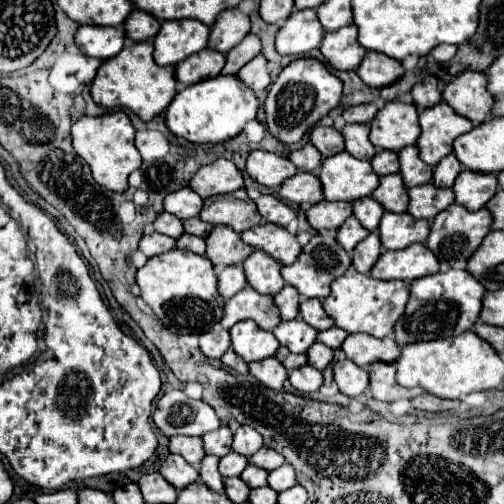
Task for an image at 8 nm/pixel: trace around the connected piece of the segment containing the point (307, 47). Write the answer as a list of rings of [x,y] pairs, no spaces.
[[[313,9],[293,11],[275,37],[275,47],[281,55],[305,55],[321,45],[323,27]]]

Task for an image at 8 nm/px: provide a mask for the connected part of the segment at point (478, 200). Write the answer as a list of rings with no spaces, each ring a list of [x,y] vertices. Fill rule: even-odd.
[[[463,169],[453,185],[455,201],[469,211],[477,211],[485,207],[485,203],[495,195],[497,187],[497,173],[491,173],[491,177],[479,177],[479,173],[467,173],[467,169]]]

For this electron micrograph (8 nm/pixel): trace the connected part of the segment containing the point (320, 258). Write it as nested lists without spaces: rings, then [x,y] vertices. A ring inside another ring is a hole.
[[[313,235],[313,239],[303,247],[297,261],[291,265],[285,265],[281,269],[283,279],[293,285],[303,297],[317,297],[325,299],[331,293],[331,281],[341,277],[351,267],[351,255],[339,245],[339,241],[333,235]]]

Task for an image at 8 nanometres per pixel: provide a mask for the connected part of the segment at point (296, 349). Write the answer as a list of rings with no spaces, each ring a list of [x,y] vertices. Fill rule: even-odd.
[[[301,319],[281,321],[273,329],[273,335],[279,339],[279,343],[293,353],[305,353],[317,341],[317,333],[317,329],[311,329],[311,325]]]

